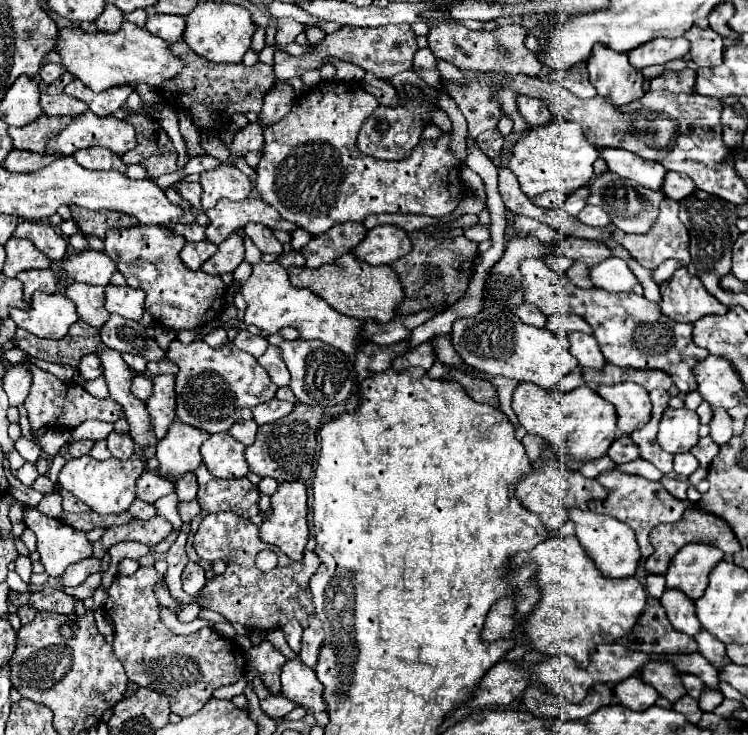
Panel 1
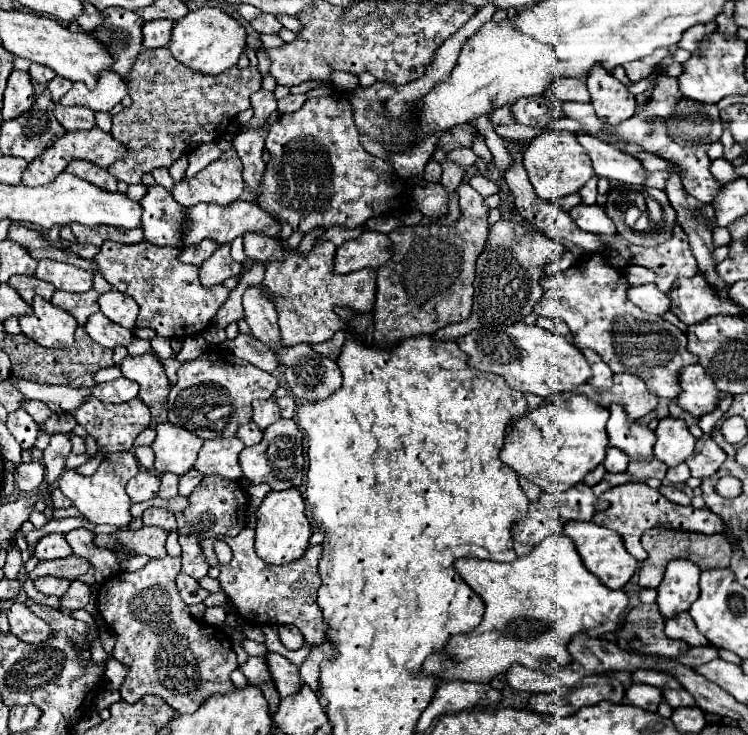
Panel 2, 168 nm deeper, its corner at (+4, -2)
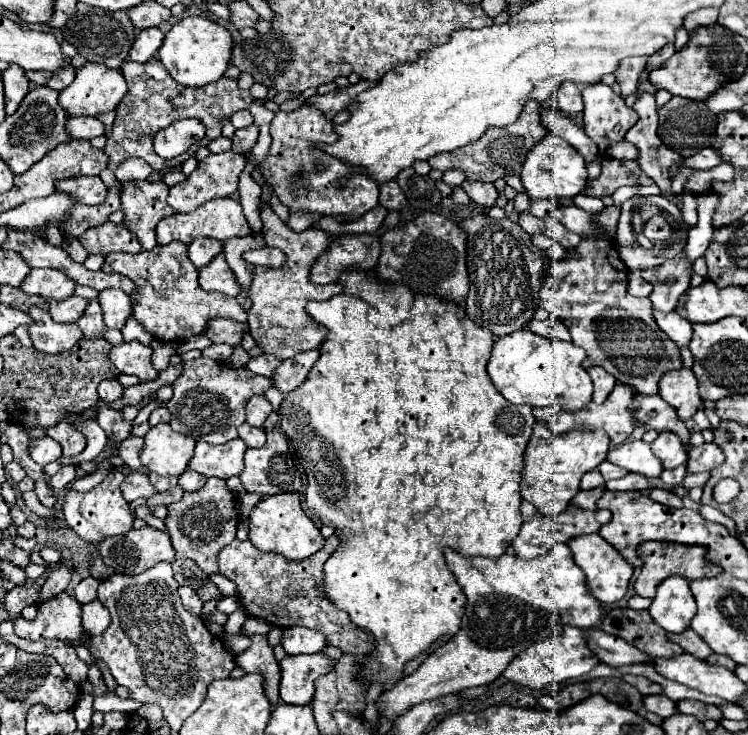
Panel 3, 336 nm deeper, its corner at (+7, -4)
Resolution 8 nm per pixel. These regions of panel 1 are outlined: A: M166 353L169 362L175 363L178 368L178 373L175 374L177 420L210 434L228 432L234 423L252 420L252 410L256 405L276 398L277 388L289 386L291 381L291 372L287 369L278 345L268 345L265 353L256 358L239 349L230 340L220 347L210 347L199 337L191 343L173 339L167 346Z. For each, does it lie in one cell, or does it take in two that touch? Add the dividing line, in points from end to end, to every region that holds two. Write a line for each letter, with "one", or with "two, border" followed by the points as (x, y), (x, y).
A: two, border (256, 358), (268, 374), (270, 380), (277, 387)

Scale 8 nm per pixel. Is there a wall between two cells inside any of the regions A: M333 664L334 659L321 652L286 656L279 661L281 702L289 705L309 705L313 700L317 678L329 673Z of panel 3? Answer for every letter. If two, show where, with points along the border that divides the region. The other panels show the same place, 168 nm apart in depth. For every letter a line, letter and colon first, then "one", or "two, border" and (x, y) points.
A: one

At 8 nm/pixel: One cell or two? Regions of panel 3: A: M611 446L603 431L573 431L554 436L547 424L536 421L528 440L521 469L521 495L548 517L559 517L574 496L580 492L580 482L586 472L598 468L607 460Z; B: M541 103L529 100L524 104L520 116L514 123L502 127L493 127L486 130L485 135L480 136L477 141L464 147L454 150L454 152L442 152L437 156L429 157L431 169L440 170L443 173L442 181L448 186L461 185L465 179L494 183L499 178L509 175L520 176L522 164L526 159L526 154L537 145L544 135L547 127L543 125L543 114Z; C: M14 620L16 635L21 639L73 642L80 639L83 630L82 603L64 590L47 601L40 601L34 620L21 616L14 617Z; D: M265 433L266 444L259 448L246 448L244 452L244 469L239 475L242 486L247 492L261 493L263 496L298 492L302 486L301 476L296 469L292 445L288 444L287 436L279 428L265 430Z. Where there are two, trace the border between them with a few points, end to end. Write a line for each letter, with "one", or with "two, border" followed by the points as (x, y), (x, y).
A: one
B: two, border (442, 171), (451, 167), (461, 168), (465, 172), (466, 177)
C: one
D: one

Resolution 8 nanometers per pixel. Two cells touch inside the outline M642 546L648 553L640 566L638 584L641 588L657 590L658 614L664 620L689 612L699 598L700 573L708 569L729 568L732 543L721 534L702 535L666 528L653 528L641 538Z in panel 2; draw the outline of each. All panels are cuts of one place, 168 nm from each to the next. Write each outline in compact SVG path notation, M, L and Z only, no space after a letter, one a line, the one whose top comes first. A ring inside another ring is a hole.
M653 528L646 531L641 538L642 546L648 553L640 566L638 584L641 588L656 589L664 577L668 563L675 559L687 559L697 564L701 571L716 568L729 568L732 543L721 534L702 535L694 532L681 532L666 528Z
M675 559L668 563L664 577L656 588L658 614L664 620L689 612L699 598L701 572L697 564L687 559Z

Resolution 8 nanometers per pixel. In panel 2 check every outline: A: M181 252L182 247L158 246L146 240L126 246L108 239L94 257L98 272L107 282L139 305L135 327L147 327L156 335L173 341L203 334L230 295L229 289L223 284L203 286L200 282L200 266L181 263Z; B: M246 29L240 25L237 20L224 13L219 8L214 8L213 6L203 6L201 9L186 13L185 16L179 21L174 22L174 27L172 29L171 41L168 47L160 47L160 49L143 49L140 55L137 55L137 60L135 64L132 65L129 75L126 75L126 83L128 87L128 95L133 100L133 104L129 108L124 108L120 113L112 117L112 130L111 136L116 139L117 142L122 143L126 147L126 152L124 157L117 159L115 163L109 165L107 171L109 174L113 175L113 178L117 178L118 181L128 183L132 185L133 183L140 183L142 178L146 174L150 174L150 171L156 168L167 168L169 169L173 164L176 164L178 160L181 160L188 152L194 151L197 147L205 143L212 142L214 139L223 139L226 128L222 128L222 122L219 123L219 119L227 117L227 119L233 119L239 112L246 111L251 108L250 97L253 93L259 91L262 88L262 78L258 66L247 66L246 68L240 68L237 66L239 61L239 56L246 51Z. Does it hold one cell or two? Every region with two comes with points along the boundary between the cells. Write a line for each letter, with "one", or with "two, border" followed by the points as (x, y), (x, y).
A: one
B: two, border (168, 47), (171, 54), (184, 66), (205, 75), (216, 75), (231, 66), (236, 66)

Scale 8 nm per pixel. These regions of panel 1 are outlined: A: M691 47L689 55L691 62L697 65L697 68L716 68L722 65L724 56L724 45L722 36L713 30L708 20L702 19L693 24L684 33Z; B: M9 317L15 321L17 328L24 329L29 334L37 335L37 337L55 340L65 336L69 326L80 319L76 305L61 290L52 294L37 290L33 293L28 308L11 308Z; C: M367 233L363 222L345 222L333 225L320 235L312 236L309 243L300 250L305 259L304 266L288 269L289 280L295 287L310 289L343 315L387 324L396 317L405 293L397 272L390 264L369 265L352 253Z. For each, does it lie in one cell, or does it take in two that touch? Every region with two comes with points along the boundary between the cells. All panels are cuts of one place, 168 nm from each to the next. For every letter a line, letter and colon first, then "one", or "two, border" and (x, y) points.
A: one
B: one
C: two, border (351, 253), (341, 254), (334, 261), (326, 262), (316, 267), (304, 266)

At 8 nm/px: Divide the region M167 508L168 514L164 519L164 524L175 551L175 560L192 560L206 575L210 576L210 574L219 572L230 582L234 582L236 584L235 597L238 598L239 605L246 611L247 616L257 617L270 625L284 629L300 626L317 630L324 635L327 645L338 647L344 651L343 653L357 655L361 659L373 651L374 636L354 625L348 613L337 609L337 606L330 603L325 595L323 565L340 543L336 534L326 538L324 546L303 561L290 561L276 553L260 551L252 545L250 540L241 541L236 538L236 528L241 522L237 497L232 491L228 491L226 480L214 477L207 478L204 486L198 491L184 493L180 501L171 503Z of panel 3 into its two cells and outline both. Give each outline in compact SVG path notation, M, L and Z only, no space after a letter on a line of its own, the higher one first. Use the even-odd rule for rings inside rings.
M209 477L201 489L184 493L180 501L171 503L167 508L164 524L175 551L175 560L192 560L208 576L219 572L218 552L237 539L236 528L241 522L237 497L228 491L226 480Z
M334 534L326 538L324 546L312 554L311 557L296 562L281 557L276 553L260 551L252 545L250 540L241 541L237 538L218 552L219 573L222 573L230 582L236 584L235 597L238 598L239 605L246 611L247 616L257 617L270 625L276 625L276 627L283 627L284 629L300 626L317 630L324 635L327 645L338 647L344 651L343 653L357 655L359 658L364 659L374 649L374 636L354 625L346 611L337 609L337 606L328 601L324 591L323 565L330 558L330 555L334 553L339 543L338 537Z

